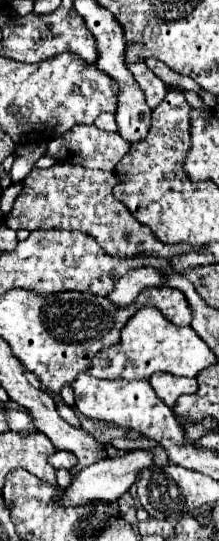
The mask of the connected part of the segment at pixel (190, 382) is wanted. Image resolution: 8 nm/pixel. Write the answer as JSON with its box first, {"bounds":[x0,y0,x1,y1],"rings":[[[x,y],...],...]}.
{"bounds":[150,372,198,408],"rings":[[[164,372],[152,374],[150,376],[150,384],[152,384],[154,392],[158,394],[158,398],[164,404],[168,404],[170,408],[174,406],[178,396],[192,394],[192,392],[198,390],[196,378],[180,378],[180,376],[172,376],[172,374],[164,374]]]}

